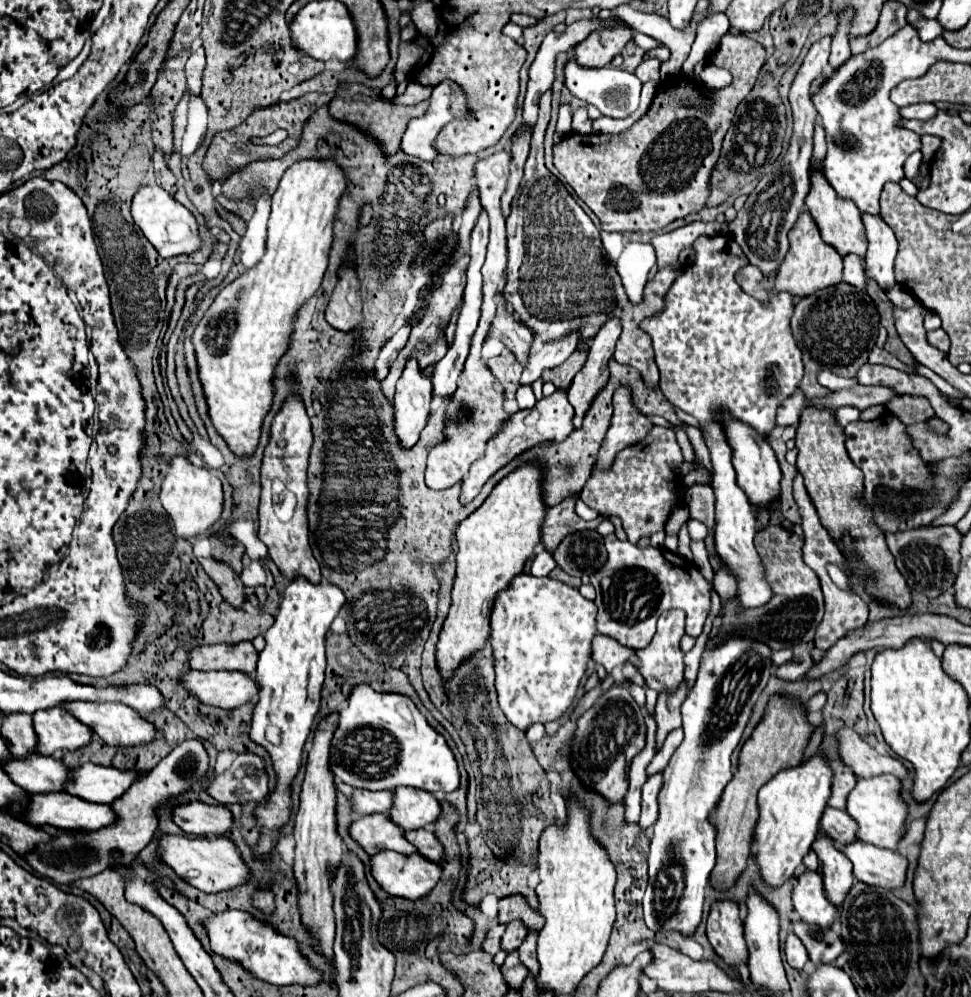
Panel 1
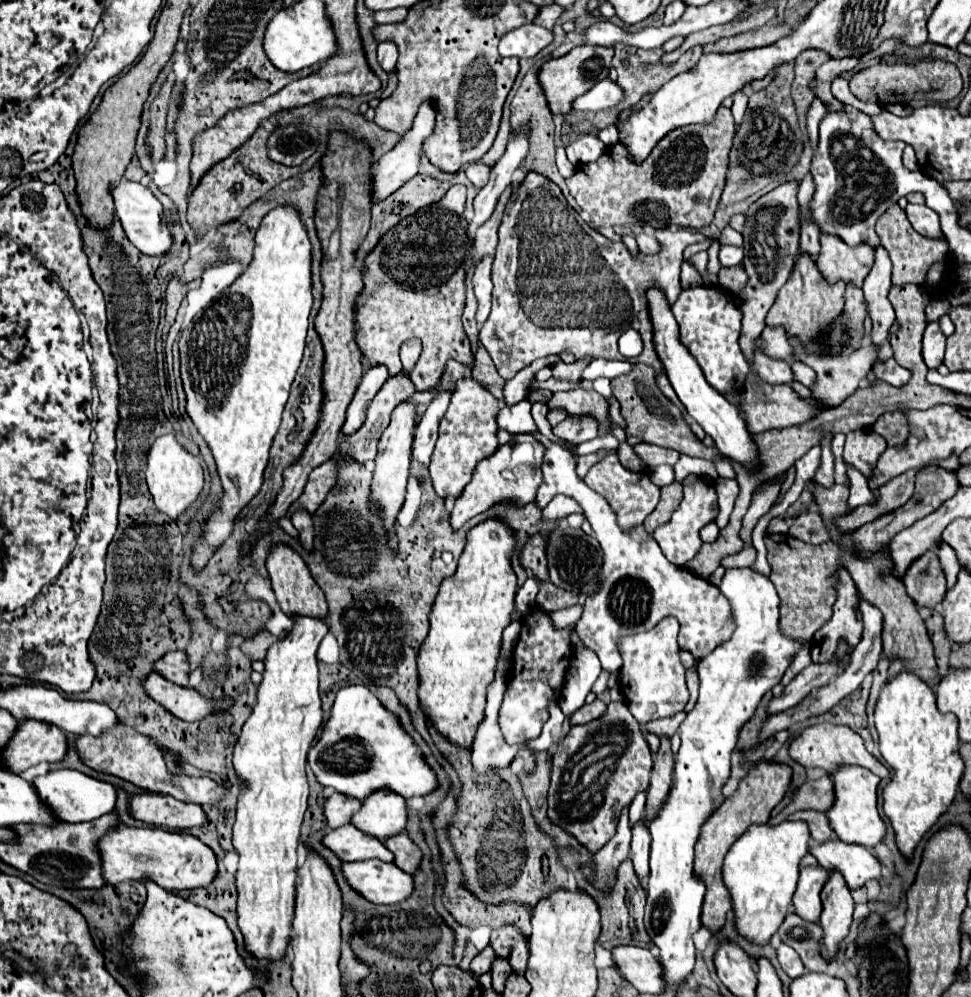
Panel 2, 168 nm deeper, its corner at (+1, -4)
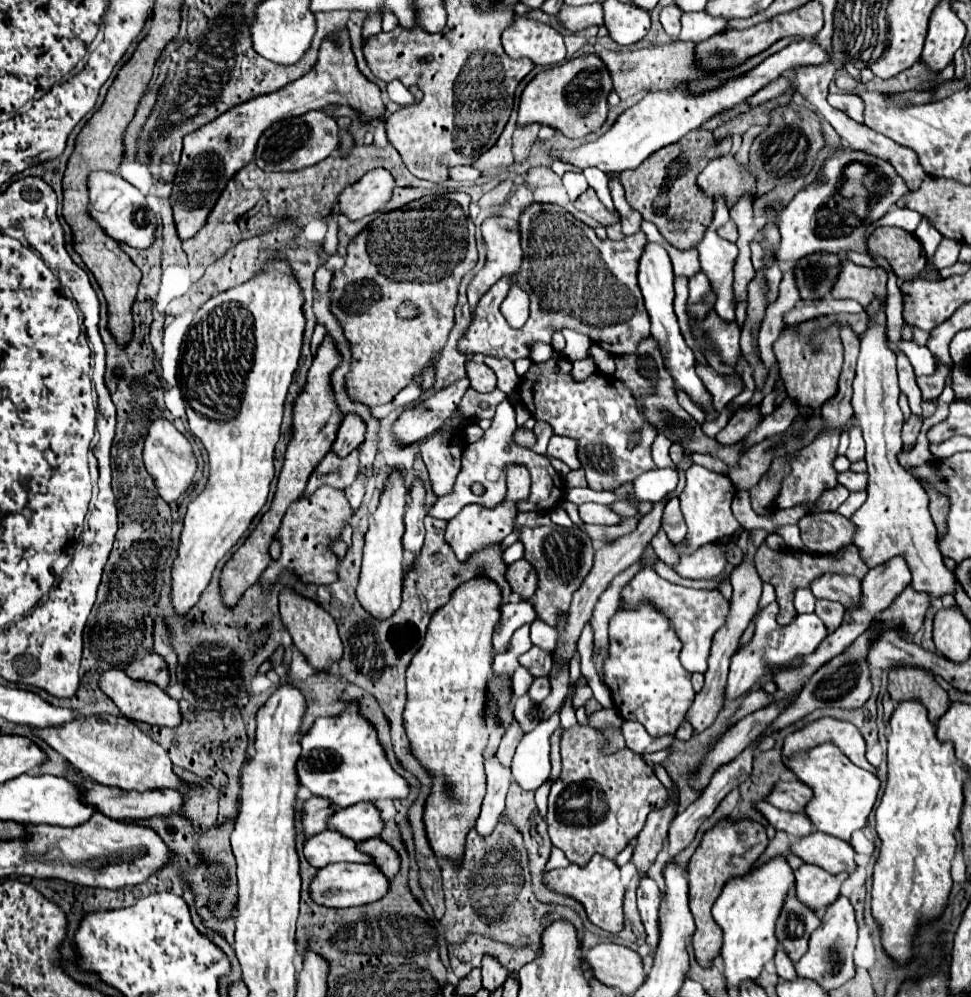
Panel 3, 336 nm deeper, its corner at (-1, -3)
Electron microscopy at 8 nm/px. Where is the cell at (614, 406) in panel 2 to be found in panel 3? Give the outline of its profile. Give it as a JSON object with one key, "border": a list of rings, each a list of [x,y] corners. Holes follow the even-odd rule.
{"border":[[[555,353],[549,361],[535,363],[529,369],[529,373],[521,377],[519,391],[521,391],[523,403],[527,405],[527,409],[531,411],[531,415],[537,421],[547,421],[557,435],[575,437],[579,441],[577,455],[579,455],[579,461],[581,461],[581,465],[583,465],[583,469],[587,473],[589,487],[595,489],[595,491],[609,491],[611,487],[617,487],[617,485],[627,483],[627,481],[635,481],[641,473],[653,469],[655,463],[651,459],[649,447],[651,447],[657,431],[655,431],[655,427],[649,421],[645,421],[641,417],[641,413],[639,413],[639,409],[635,405],[633,395],[611,375],[593,373],[583,383],[575,383],[569,373],[571,373],[571,361],[563,353]],[[633,433],[639,433],[641,441],[633,449],[629,449],[629,437]]]}

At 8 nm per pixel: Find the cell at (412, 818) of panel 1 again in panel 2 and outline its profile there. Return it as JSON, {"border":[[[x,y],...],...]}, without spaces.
{"border":[[[373,792],[367,800],[363,800],[363,806],[351,818],[351,824],[379,840],[395,836],[403,832],[407,824],[405,800],[401,796],[395,796],[395,792]]]}

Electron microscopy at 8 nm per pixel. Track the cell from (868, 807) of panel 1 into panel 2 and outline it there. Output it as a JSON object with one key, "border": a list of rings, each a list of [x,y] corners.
{"border":[[[845,764],[843,768],[837,766],[833,772],[829,772],[833,786],[835,786],[835,802],[833,806],[825,812],[827,820],[831,824],[831,830],[843,840],[851,844],[861,844],[865,848],[877,846],[883,836],[885,836],[885,822],[881,820],[877,812],[877,786],[879,786],[879,776],[873,772],[867,772],[867,768],[861,766],[849,766]]]}

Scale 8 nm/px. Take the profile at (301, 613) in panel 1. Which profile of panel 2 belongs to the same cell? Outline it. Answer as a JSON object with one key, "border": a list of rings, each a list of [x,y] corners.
{"border":[[[297,616],[293,618],[293,630],[283,638],[283,640],[277,640],[271,650],[267,652],[267,658],[265,658],[265,672],[263,672],[263,682],[259,684],[259,692],[257,692],[257,704],[249,716],[249,720],[245,722],[243,726],[243,732],[235,744],[235,752],[233,752],[233,768],[235,768],[235,774],[241,782],[241,792],[239,792],[239,802],[237,802],[237,820],[233,824],[233,846],[239,854],[239,868],[237,868],[237,892],[239,892],[239,898],[237,898],[237,926],[243,934],[243,940],[245,940],[245,950],[255,956],[257,960],[281,960],[285,958],[285,950],[289,946],[289,940],[291,940],[291,920],[293,920],[293,910],[295,910],[295,886],[297,886],[297,846],[299,846],[299,834],[301,834],[301,822],[303,822],[303,816],[305,816],[305,810],[307,810],[307,794],[309,794],[309,788],[307,788],[307,778],[305,778],[305,762],[307,762],[307,750],[317,734],[317,728],[321,726],[323,722],[323,710],[321,710],[321,700],[319,700],[319,670],[317,670],[317,646],[319,642],[323,640],[323,636],[329,632],[329,626],[325,620],[315,620],[315,618],[303,618],[303,616]]]}

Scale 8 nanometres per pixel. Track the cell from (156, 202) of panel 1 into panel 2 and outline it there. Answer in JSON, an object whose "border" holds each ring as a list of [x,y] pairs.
{"border":[[[119,180],[117,184],[111,184],[109,188],[111,188],[111,196],[115,200],[115,216],[119,216],[119,222],[123,226],[127,238],[131,240],[131,244],[147,256],[165,254],[173,246],[173,238],[163,222],[161,202],[153,196],[153,192],[149,188],[145,188],[143,184],[131,182],[131,180]]]}

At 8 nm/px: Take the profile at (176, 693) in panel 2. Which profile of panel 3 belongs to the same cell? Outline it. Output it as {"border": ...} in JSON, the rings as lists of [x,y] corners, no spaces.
{"border":[[[109,669],[109,671],[105,671],[101,675],[101,683],[99,685],[105,691],[105,695],[109,695],[115,701],[115,705],[121,709],[121,713],[127,715],[129,719],[145,721],[149,725],[165,725],[165,727],[177,727],[183,721],[183,715],[181,715],[181,709],[179,709],[179,701],[173,699],[167,691],[157,687],[155,683],[129,679],[129,675],[125,675],[125,671]]]}

